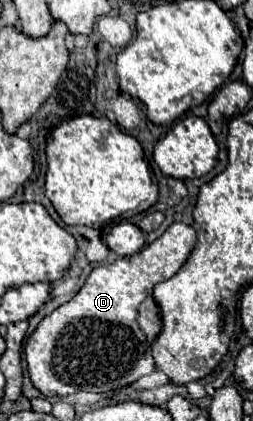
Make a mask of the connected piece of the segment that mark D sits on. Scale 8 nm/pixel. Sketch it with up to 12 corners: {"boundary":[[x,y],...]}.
{"boundary":[[173,223],[95,267],[25,345],[33,385],[67,397],[155,371],[153,287],[197,241]]}

